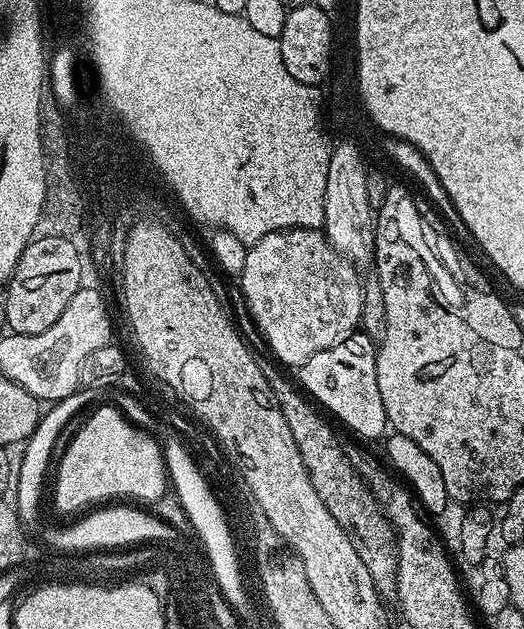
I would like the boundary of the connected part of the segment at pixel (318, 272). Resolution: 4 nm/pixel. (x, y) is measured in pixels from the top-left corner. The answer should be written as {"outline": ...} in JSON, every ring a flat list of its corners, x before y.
{"outline":[[321,229,275,231,271,235,262,235,259,243,251,248,239,274,241,293,245,296,252,324,257,324,262,339,283,364,299,367,307,363,311,355,319,355,319,351,327,351,327,347,343,343,343,339,350,337,360,326,357,324,361,321,361,281,352,268,357,270,333,248]]}

